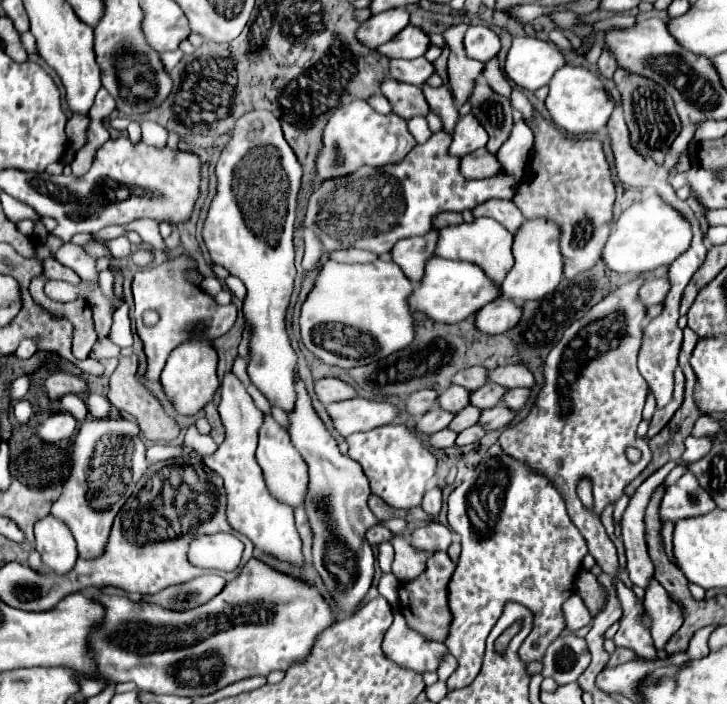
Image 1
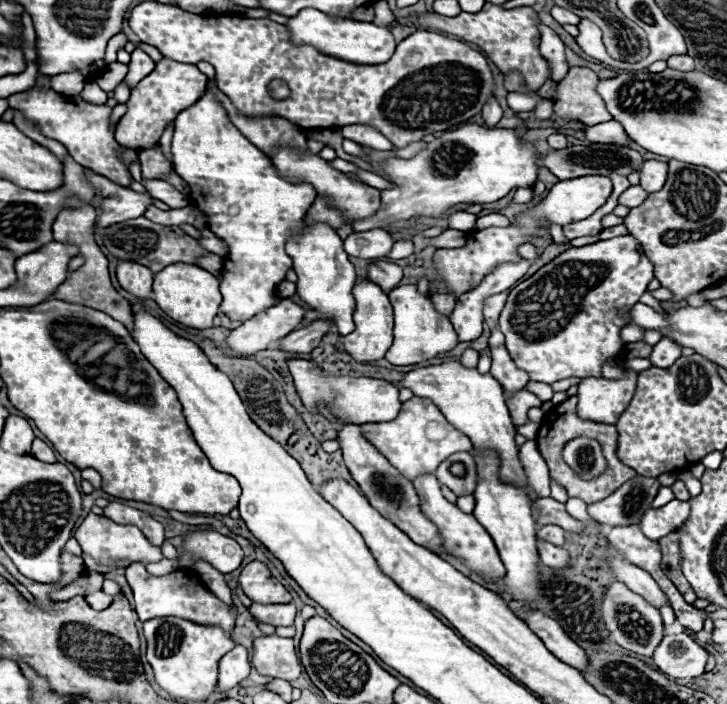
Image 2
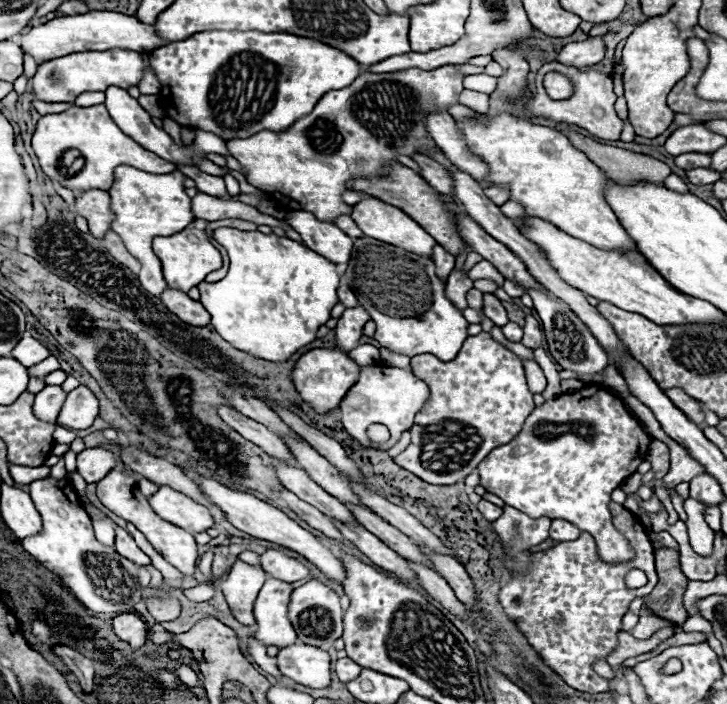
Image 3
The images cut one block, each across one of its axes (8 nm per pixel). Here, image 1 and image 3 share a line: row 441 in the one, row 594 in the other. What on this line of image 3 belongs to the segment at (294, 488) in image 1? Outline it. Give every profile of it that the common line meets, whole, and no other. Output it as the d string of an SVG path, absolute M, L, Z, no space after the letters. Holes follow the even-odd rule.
M266 578L256 602L254 602L254 616L256 616L256 634L254 638L260 640L264 646L290 646L296 642L296 632L288 622L288 602L290 602L292 588L290 584Z

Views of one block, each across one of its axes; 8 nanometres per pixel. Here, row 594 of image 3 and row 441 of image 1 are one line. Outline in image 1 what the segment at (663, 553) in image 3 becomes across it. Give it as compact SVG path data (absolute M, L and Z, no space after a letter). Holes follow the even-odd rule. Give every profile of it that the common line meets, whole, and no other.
M680 352L678 362L679 367L684 372L686 378L685 394L682 406L677 410L674 418L670 420L670 424L656 434L650 440L650 452L652 452L652 462L644 468L644 472L626 488L636 488L644 478L648 478L654 470L658 470L662 464L666 464L668 460L678 460L684 452L684 440L690 436L692 432L692 424L700 417L700 412L694 402L694 392L697 385L696 376L689 363L690 355Z

